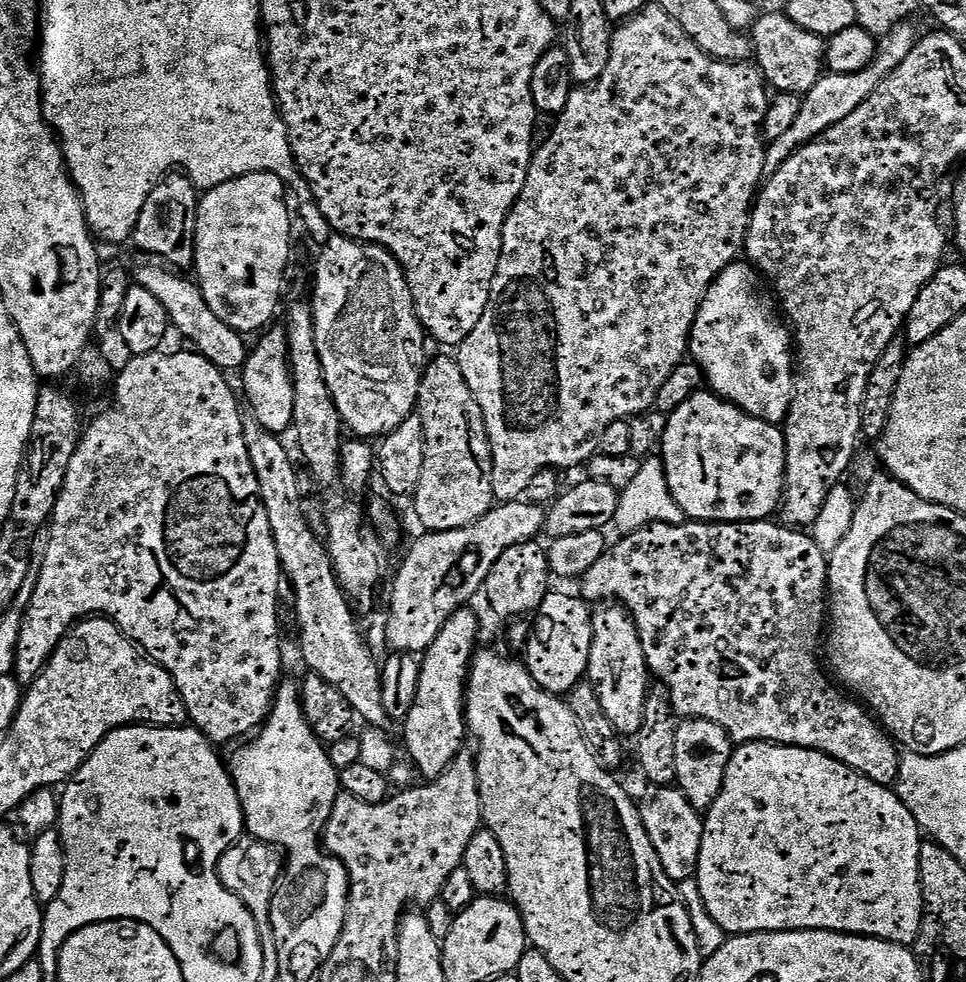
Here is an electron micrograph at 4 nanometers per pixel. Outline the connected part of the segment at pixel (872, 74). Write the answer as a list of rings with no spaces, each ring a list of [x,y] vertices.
[[[912,22],[898,24],[887,36],[879,41],[875,56],[858,71],[850,74],[821,75],[820,80],[814,87],[807,89],[806,95],[801,99],[798,118],[795,119],[790,130],[787,130],[786,134],[782,134],[781,137],[773,139],[767,145],[767,167],[772,170],[779,168],[780,163],[786,158],[790,158],[802,145],[815,140],[830,126],[842,122],[842,118],[854,114],[854,110],[858,110],[858,106],[862,106],[862,102],[866,102],[866,98],[870,98],[872,91],[903,62],[906,54],[916,44],[917,39],[918,31],[916,32]]]

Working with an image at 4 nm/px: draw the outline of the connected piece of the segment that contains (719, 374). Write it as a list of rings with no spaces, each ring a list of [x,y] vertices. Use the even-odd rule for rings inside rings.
[[[733,262],[728,264],[723,270],[716,275],[716,279],[712,281],[712,285],[708,287],[708,292],[704,295],[704,301],[700,303],[700,308],[696,312],[696,321],[692,327],[690,337],[690,356],[700,363],[700,368],[704,371],[704,376],[708,379],[707,387],[711,389],[715,395],[722,400],[727,400],[729,404],[733,404],[735,408],[741,408],[746,414],[750,414],[754,418],[758,418],[767,424],[777,426],[783,425],[785,418],[788,417],[788,411],[792,405],[792,397],[794,395],[794,337],[787,323],[776,321],[776,316],[772,313],[772,308],[766,301],[760,297],[760,292],[756,289],[756,280],[758,281],[758,273],[751,263]]]

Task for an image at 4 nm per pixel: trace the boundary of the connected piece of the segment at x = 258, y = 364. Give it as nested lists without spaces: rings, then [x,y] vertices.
[[[273,330],[265,331],[263,333],[263,335],[261,335],[259,337],[259,339],[261,338],[261,340],[257,342],[256,349],[253,347],[251,349],[251,351],[249,351],[248,358],[244,362],[244,367],[242,369],[242,375],[244,375],[244,396],[245,397],[243,396],[243,399],[246,401],[246,404],[247,404],[246,399],[248,399],[248,404],[250,407],[252,407],[251,415],[254,417],[254,419],[257,422],[259,422],[259,424],[261,426],[263,426],[263,428],[265,430],[273,433],[274,429],[278,428],[278,429],[280,429],[282,434],[284,434],[284,433],[287,433],[289,431],[289,429],[292,428],[292,419],[294,418],[294,398],[296,397],[296,385],[294,383],[294,373],[292,370],[292,366],[291,366],[291,363],[290,363],[289,358],[288,358],[288,338],[287,338],[287,335],[285,335],[285,333],[283,331],[280,331],[280,332],[272,332],[272,331]]]

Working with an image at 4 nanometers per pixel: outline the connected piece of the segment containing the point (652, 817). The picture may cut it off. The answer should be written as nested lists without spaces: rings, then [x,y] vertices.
[[[652,786],[647,789],[641,800],[638,800],[642,826],[662,862],[662,870],[672,880],[691,881],[696,875],[698,858],[702,850],[704,821],[701,813],[686,798],[679,786]]]

